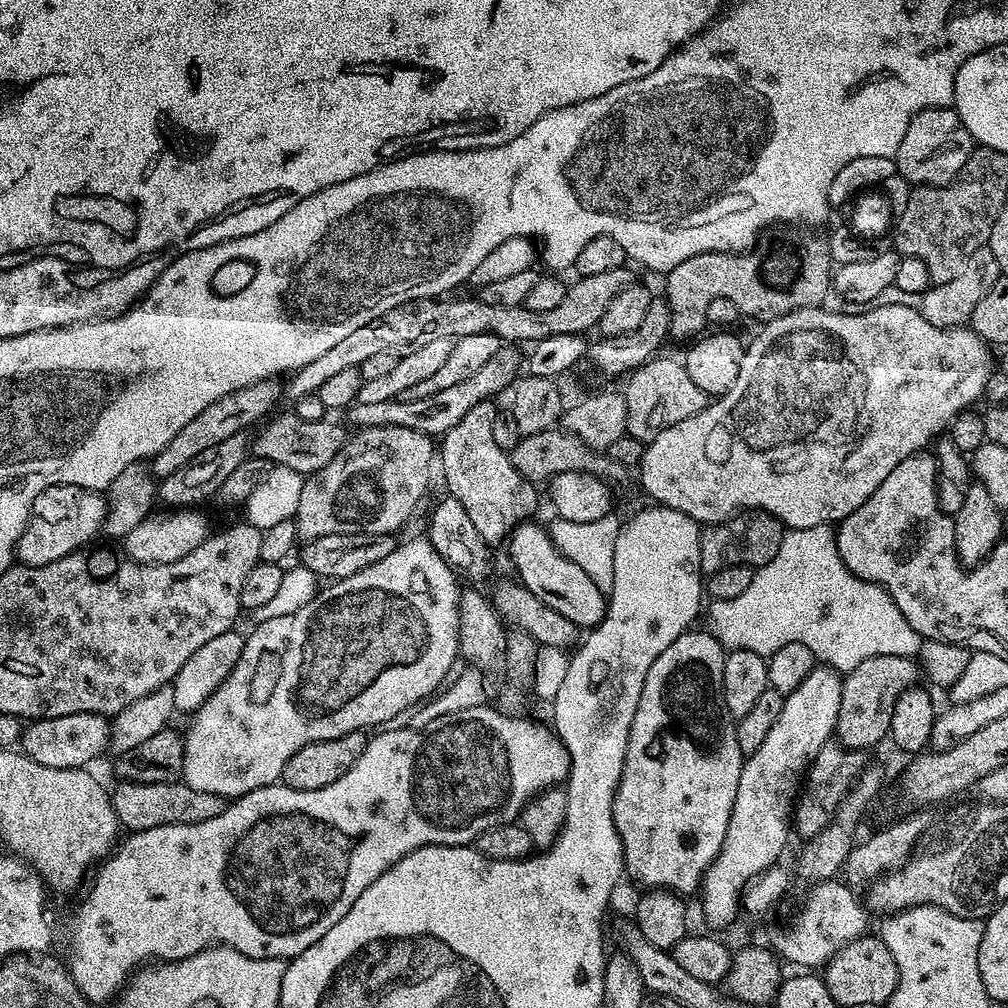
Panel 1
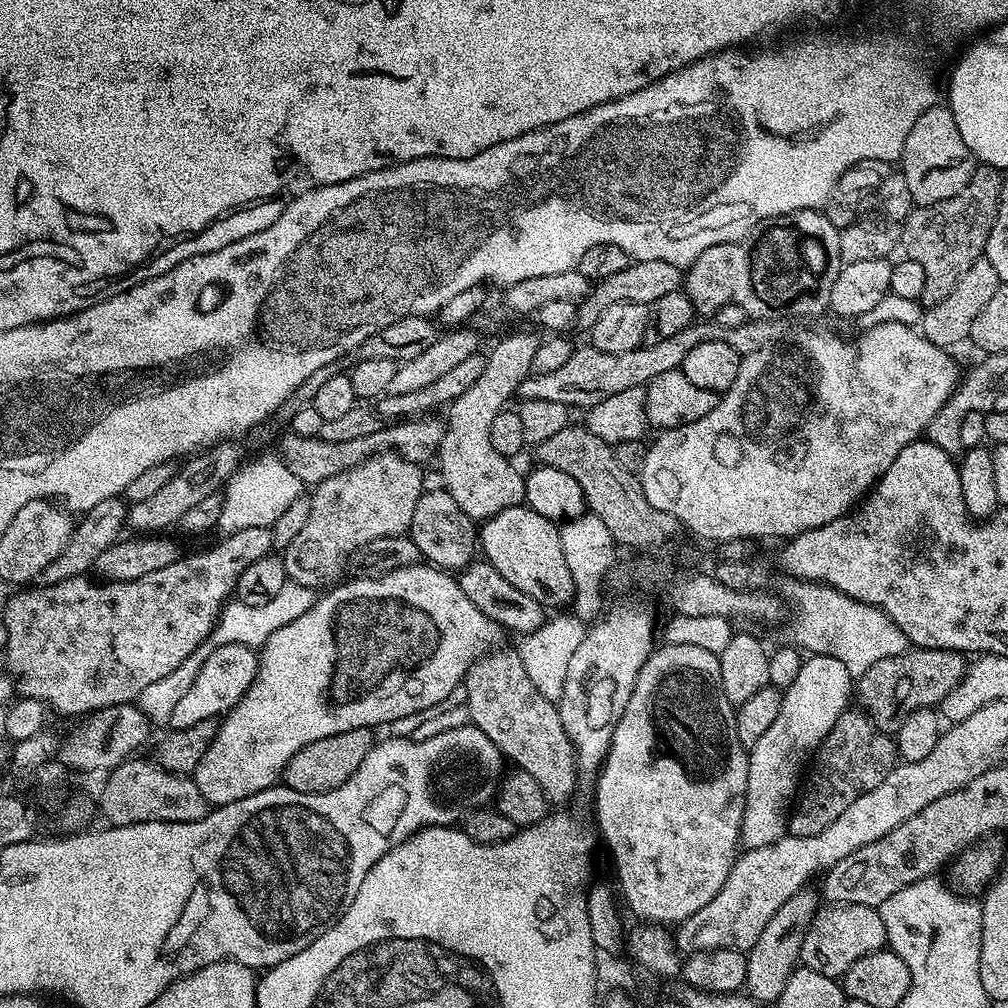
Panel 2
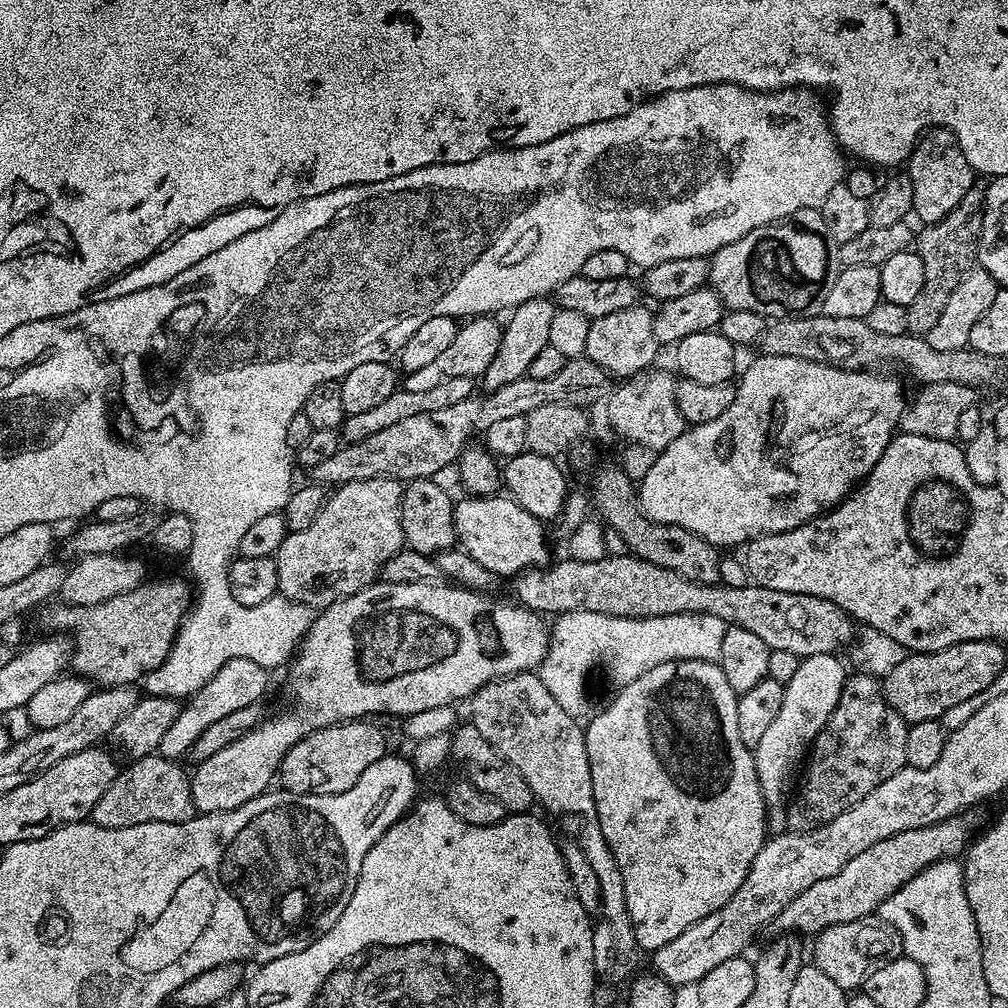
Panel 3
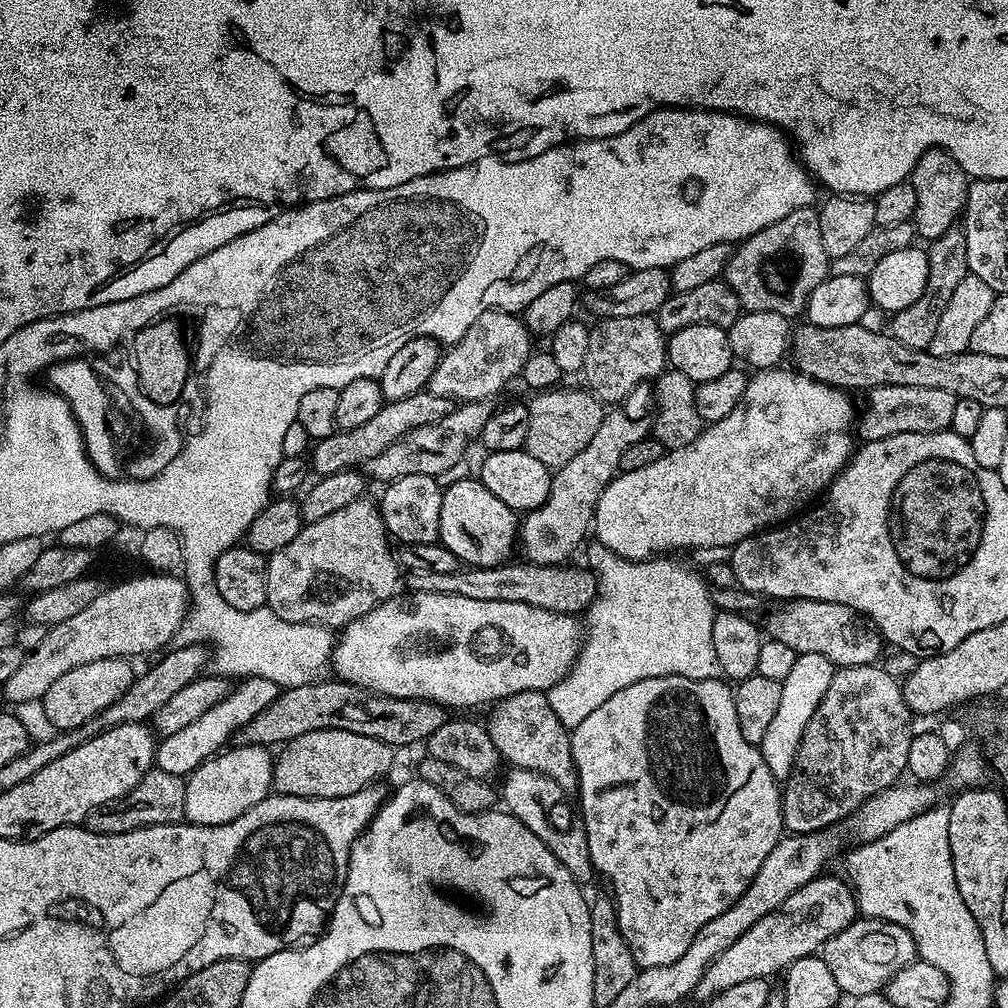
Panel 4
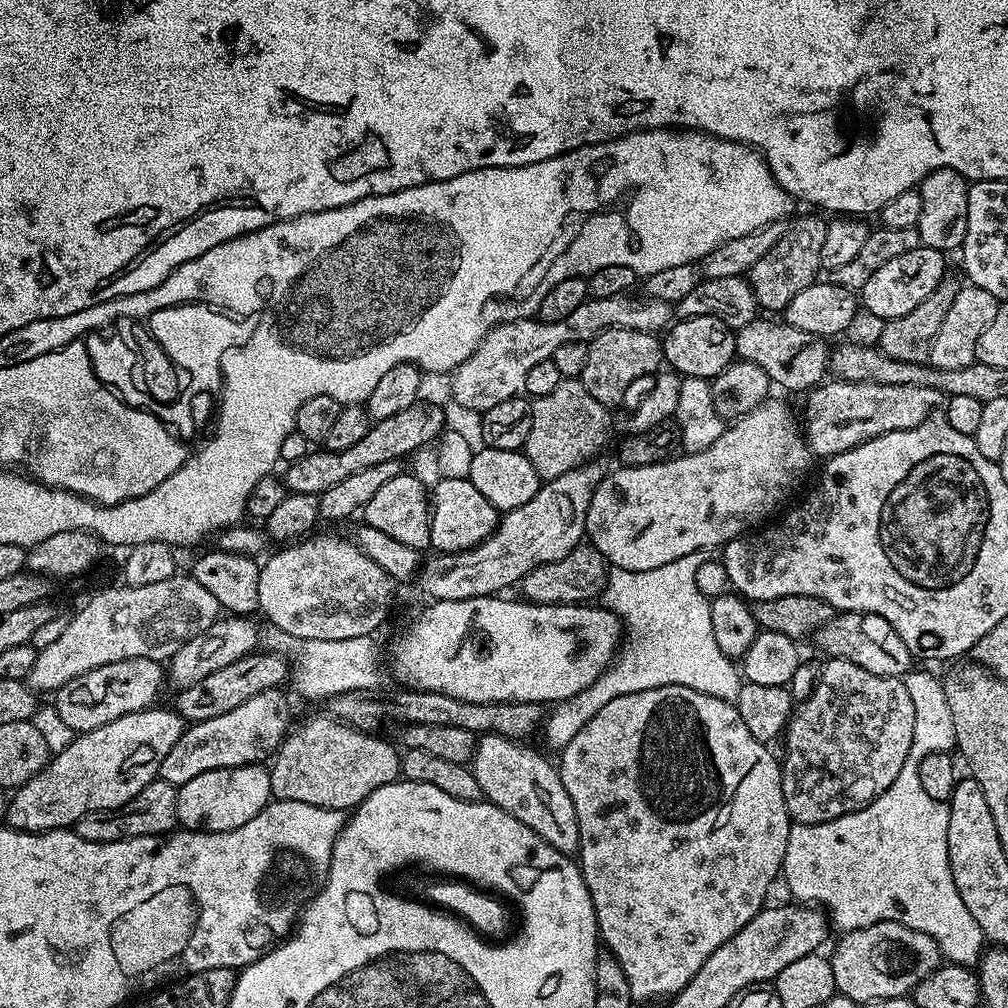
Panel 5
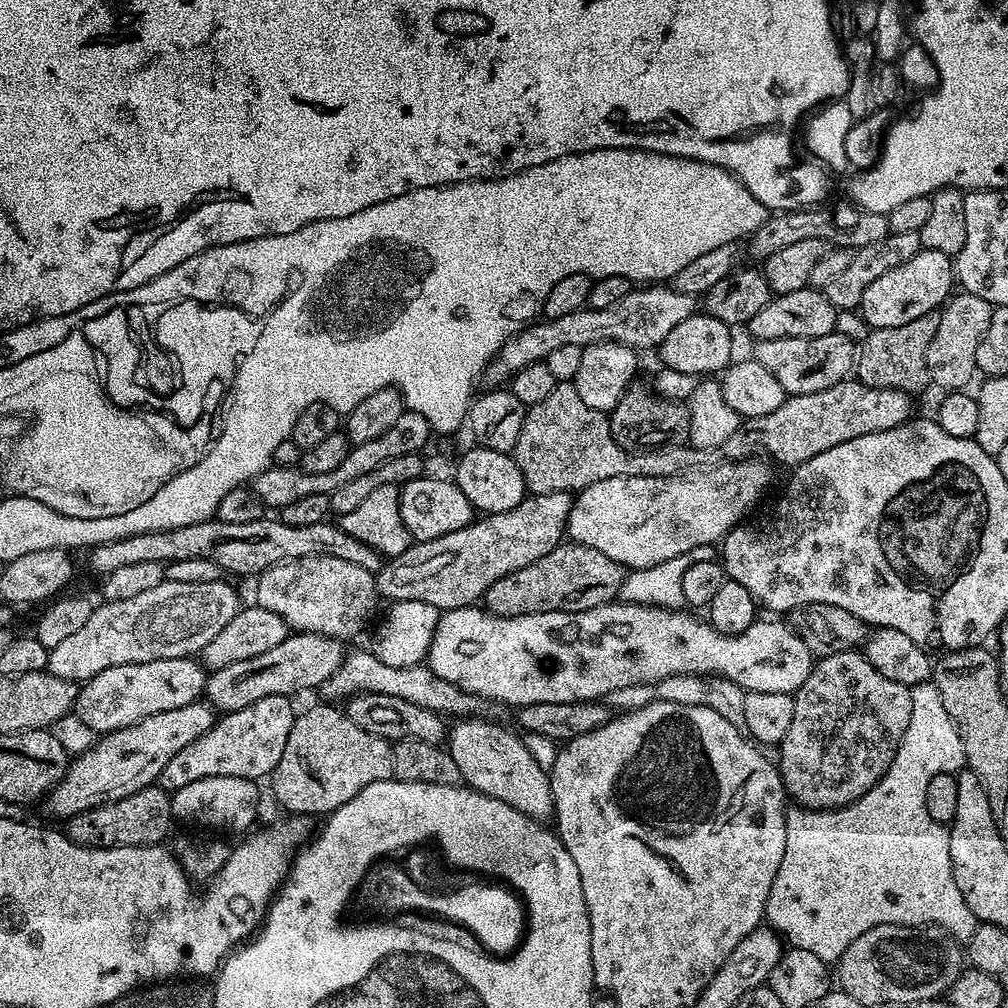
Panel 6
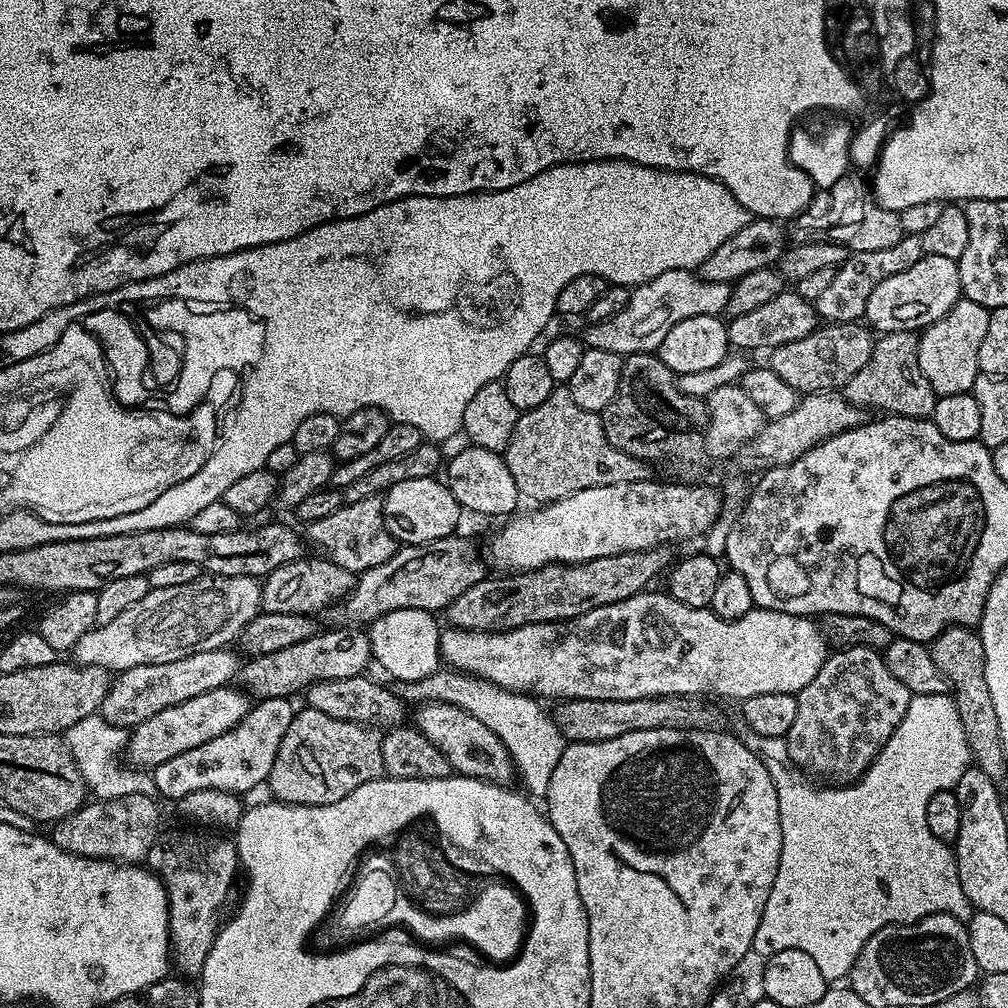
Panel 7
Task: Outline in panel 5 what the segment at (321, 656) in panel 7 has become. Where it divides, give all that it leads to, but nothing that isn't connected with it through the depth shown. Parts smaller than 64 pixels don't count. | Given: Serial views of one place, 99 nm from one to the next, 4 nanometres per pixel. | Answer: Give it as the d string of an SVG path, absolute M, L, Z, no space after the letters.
M257 650L238 658L238 662L230 662L230 666L200 679L194 686L179 689L175 693L174 708L185 722L197 724L206 718L218 718L218 714L226 714L229 710L242 706L242 702L254 698L254 694L262 694L262 690L280 688L283 680L285 683L289 676L290 664L285 657L278 652Z

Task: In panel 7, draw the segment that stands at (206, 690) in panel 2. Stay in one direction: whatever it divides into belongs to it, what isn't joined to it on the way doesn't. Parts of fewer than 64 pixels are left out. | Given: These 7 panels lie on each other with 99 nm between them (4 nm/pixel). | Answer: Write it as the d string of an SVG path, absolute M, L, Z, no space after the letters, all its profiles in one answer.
M287 696L256 700L246 718L242 718L234 730L226 730L226 734L218 734L218 738L210 738L210 742L202 742L202 746L194 746L194 750L186 750L186 754L174 754L174 758L151 769L157 793L164 795L169 802L175 802L196 790L245 794L254 791L259 784L261 787L274 766L274 758L278 758L282 738L286 738L286 730L294 715L292 703Z

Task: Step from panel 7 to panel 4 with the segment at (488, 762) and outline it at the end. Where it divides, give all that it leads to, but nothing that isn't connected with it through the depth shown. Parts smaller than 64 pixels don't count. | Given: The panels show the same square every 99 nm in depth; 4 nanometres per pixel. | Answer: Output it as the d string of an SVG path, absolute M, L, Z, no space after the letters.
M509 767L507 771L504 785L498 788L503 807L511 816L518 818L526 830L538 834L538 838L546 842L546 850L550 850L550 854L570 870L577 884L588 886L594 880L594 869L590 862L590 842L586 842L586 826L577 805L573 801L571 804L562 786L546 774L515 767Z

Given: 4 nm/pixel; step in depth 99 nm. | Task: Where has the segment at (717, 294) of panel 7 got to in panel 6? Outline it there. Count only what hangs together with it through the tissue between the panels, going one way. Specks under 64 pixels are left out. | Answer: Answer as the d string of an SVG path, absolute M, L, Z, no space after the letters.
M640 286L626 294L622 302L614 302L614 306L585 306L574 314L562 314L562 318L544 318L529 324L500 347L500 352L488 364L483 379L489 380L489 385L492 386L503 385L518 370L547 361L548 356L554 354L554 350L559 350L561 346L584 348L588 344L598 342L618 342L637 350L656 350L666 338L666 334L670 334L670 330L674 330L678 322L686 322L686 318L690 318L697 308L697 297L682 294L671 286Z

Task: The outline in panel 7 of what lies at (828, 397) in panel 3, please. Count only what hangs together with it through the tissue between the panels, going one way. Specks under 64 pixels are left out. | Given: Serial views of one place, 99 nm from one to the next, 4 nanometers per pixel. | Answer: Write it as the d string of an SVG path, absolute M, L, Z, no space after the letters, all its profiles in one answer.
M655 478L639 480L638 482L630 482L629 484L615 484L614 486L594 486L586 490L578 490L574 494L570 494L561 500L554 500L545 503L543 506L536 506L533 512L521 511L519 514L513 515L511 518L505 519L504 524L492 536L492 541L488 544L488 560L487 563L497 569L500 574L515 574L518 572L530 571L534 568L545 567L547 564L584 564L590 559L606 558L607 555L626 554L630 551L645 551L648 548L658 547L660 545L672 546L675 540L688 540L691 536L696 538L703 537L704 533L712 523L720 516L720 506L722 496L719 491L716 492L712 488L703 488L700 484L659 484Z

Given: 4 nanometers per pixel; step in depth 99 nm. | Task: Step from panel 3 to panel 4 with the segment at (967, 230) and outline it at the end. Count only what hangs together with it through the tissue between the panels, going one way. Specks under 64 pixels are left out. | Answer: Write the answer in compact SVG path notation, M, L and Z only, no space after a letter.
M959 227L952 228L937 240L927 245L930 262L930 278L926 278L926 290L922 290L922 298L914 302L914 306L906 306L906 310L895 313L891 317L890 335L902 346L923 348L930 346L930 338L934 338L934 330L938 330L938 321L942 318L942 310L946 310L946 302L950 302L954 289L962 283L962 278L970 275L966 258L966 238Z

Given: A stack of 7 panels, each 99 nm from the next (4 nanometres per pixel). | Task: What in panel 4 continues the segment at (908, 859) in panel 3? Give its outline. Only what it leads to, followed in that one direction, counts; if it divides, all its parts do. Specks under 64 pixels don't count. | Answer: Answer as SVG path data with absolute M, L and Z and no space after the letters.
M821 874L816 879L806 882L778 910L770 910L738 942L730 942L722 954L710 962L710 966L702 974L694 993L695 999L710 1002L722 990L730 986L736 986L738 982L750 982L750 978L762 978L768 980L772 975L783 973L798 958L806 958L819 953L824 944L834 938L834 934L842 934L846 926L850 926L858 918L856 906L856 893L852 891L852 885L847 879Z

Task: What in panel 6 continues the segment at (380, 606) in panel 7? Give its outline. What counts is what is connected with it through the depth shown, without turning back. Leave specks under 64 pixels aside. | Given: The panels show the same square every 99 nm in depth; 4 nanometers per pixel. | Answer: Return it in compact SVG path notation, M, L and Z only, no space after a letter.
M570 492L528 494L514 510L490 512L454 534L414 542L375 573L377 593L388 602L430 602L441 610L475 605L498 578L522 570L563 543L573 499Z

